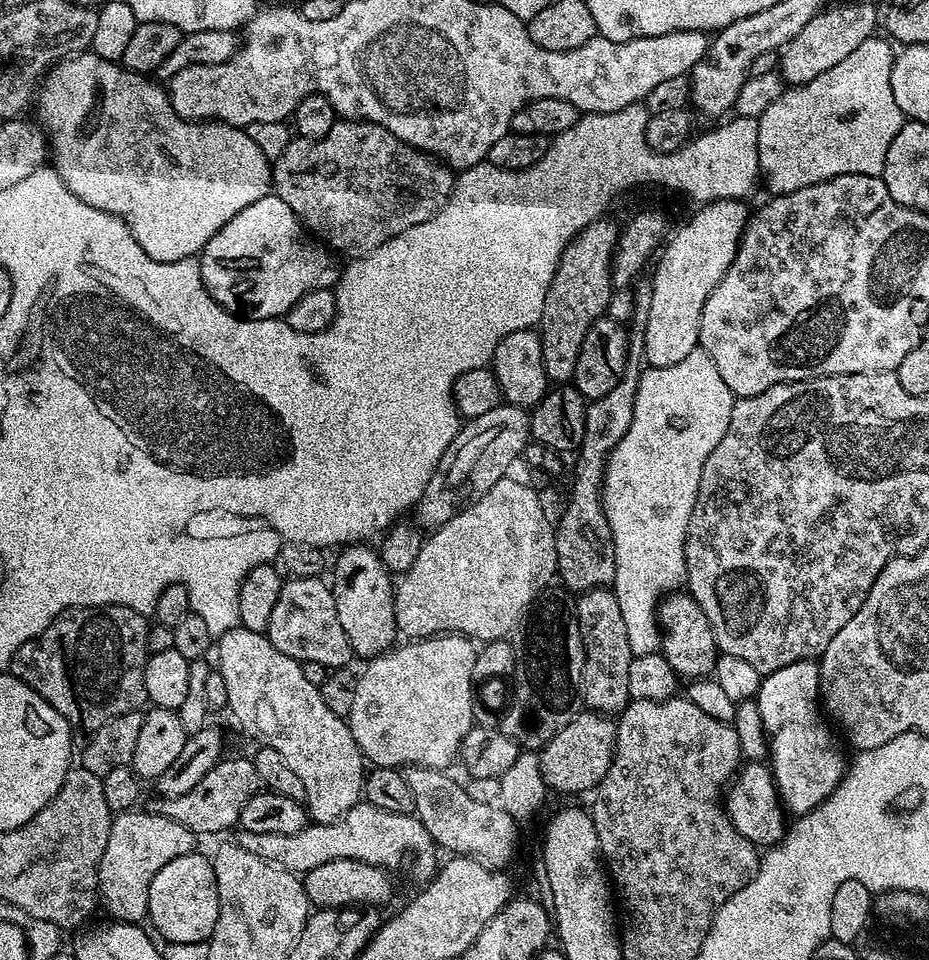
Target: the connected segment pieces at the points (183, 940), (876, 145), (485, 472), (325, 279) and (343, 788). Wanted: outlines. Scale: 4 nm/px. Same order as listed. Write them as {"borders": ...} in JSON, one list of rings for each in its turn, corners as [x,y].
{"borders":[[[[199,851],[174,858],[174,862],[166,862],[158,874],[154,874],[154,882],[150,882],[150,902],[147,919],[156,927],[155,935],[161,936],[168,944],[202,944],[212,936],[214,926],[218,922],[220,903],[218,902],[218,882],[214,878],[214,866],[207,855],[199,856]]],[[[874,34],[862,42],[858,50],[842,58],[838,66],[826,70],[826,74],[818,74],[818,78],[810,78],[810,82],[805,84],[785,87],[781,96],[770,102],[770,106],[759,116],[758,166],[760,180],[763,187],[765,184],[769,188],[769,193],[785,196],[842,174],[883,177],[886,150],[890,150],[894,134],[902,130],[906,119],[902,110],[898,110],[898,102],[894,102],[894,90],[890,90],[890,70],[897,53],[893,45],[884,40],[879,40],[879,35]]],[[[501,402],[494,410],[467,421],[454,442],[446,446],[446,454],[442,454],[430,482],[426,482],[422,498],[414,506],[416,527],[421,530],[440,529],[460,509],[471,506],[490,490],[490,486],[505,479],[509,475],[508,467],[523,457],[524,448],[530,443],[531,430],[529,409],[507,402]]],[[[269,194],[258,198],[254,206],[246,206],[210,242],[206,242],[204,251],[200,253],[200,281],[204,284],[204,291],[211,294],[214,302],[218,302],[228,311],[237,313],[253,320],[275,320],[287,317],[290,306],[302,298],[302,294],[310,294],[310,290],[323,288],[335,289],[340,278],[341,269],[336,268],[333,253],[327,247],[321,246],[306,231],[300,219],[282,202],[282,198]]],[[[234,627],[222,634],[215,641],[214,656],[220,659],[218,670],[226,681],[228,695],[227,711],[257,741],[257,745],[278,750],[286,758],[286,766],[294,770],[306,790],[306,807],[309,817],[315,823],[325,824],[342,818],[353,806],[361,803],[366,775],[366,761],[360,752],[354,734],[348,728],[348,721],[343,716],[334,714],[322,698],[319,687],[305,679],[301,661],[288,657],[268,640],[263,632]]]]}

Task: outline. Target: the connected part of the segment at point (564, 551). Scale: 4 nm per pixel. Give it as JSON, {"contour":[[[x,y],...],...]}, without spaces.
{"contour":[[[640,282],[635,285],[632,302],[632,319],[628,328],[628,361],[622,378],[610,394],[591,401],[586,407],[584,437],[575,457],[576,469],[572,472],[572,493],[564,513],[554,524],[554,568],[558,580],[572,591],[572,594],[588,592],[592,588],[607,588],[616,579],[616,555],[610,522],[604,513],[602,485],[604,465],[608,455],[618,446],[632,425],[634,418],[634,398],[638,390],[642,361],[644,360],[644,327],[650,314],[651,283]]]}

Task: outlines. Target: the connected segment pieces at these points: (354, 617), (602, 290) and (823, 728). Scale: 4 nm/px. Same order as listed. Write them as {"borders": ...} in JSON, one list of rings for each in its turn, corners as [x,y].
{"borders":[[[[353,542],[343,549],[344,552],[336,560],[332,568],[332,590],[334,605],[337,606],[339,621],[349,639],[349,646],[357,657],[371,658],[387,652],[397,643],[398,621],[396,619],[396,597],[394,595],[394,576],[386,570],[380,560],[380,553],[375,547],[367,548],[364,542]]],[[[608,218],[595,220],[567,244],[560,256],[538,325],[544,374],[549,381],[571,381],[578,366],[578,350],[582,350],[586,330],[590,330],[594,321],[606,313],[613,292],[612,269],[617,235],[617,225],[612,225]]],[[[815,659],[799,660],[790,666],[782,666],[782,670],[767,673],[761,679],[760,691],[754,699],[758,706],[758,714],[764,718],[764,730],[767,733],[766,752],[769,757],[772,755],[770,767],[776,780],[776,791],[779,792],[780,799],[789,813],[805,816],[836,789],[846,771],[846,756],[844,760],[844,752],[840,749],[841,741],[822,711],[819,663]]]]}

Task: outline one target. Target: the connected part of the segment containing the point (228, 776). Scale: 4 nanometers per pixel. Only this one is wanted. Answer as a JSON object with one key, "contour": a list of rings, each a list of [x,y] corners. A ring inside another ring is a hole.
{"contour":[[[255,763],[248,767],[248,772],[215,772],[210,770],[190,794],[182,794],[169,800],[156,798],[150,804],[151,811],[159,812],[161,816],[170,818],[174,822],[182,822],[190,831],[201,837],[208,836],[211,832],[224,832],[227,828],[235,829],[240,822],[240,815],[256,792],[261,791],[260,775]],[[204,835],[204,836],[203,836]]]}

